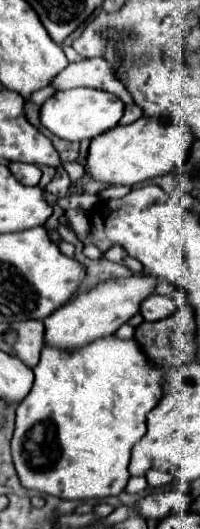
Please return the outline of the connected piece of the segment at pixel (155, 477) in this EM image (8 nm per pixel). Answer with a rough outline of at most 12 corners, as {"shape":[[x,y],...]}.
{"shape":[[148,470],[150,488],[160,488],[172,482],[168,472]]}

